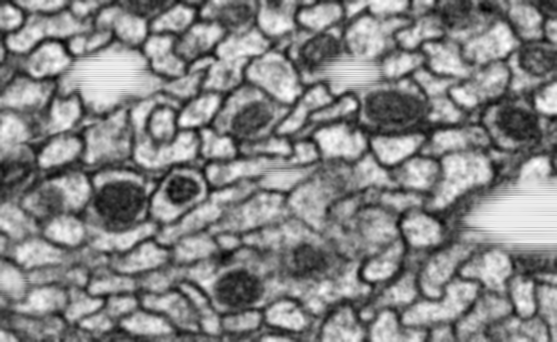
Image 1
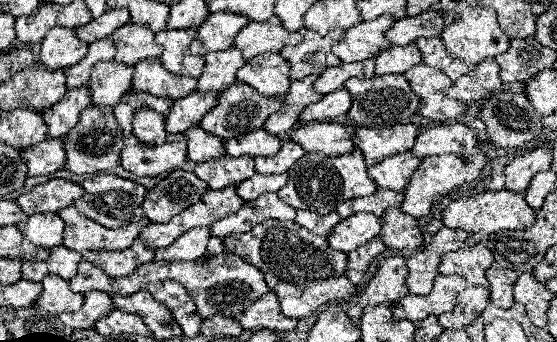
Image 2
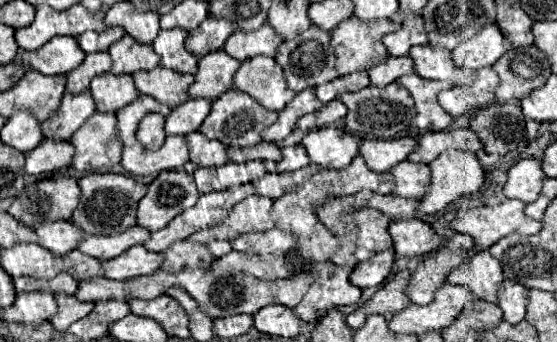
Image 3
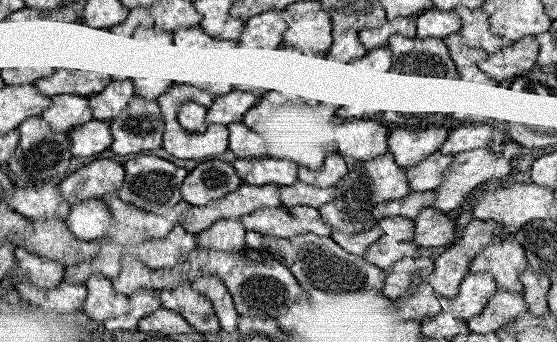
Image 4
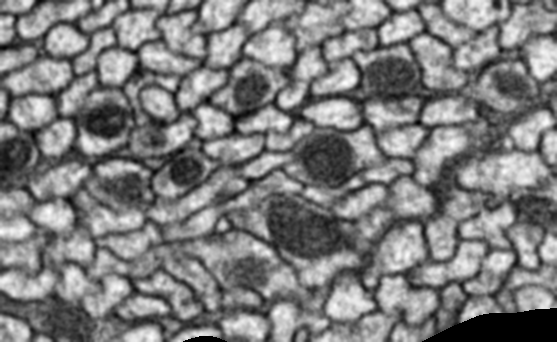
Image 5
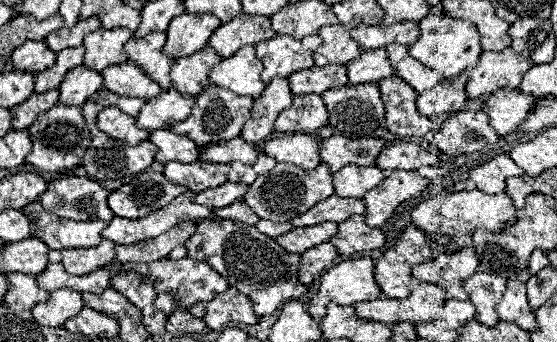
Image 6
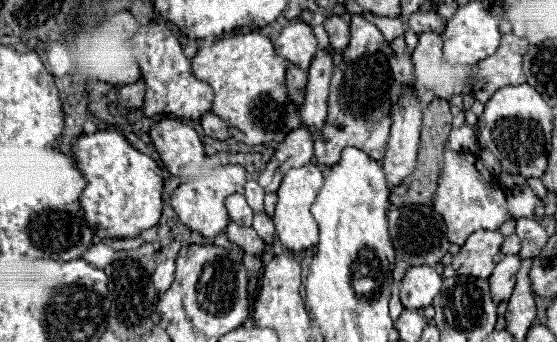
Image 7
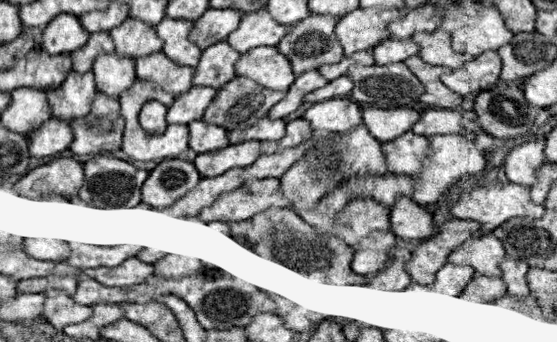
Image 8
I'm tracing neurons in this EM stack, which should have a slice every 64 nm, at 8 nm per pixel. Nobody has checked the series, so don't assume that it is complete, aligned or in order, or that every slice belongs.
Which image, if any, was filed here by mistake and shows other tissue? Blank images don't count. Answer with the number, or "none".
7

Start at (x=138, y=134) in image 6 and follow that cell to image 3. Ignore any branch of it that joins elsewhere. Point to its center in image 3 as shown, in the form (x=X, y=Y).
(x=151, y=133)

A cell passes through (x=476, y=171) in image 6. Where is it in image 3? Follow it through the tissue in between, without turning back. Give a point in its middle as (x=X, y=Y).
(x=526, y=179)

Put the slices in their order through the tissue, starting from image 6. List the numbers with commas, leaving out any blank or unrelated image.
6, 5, 2, 4, 8, 1, 3

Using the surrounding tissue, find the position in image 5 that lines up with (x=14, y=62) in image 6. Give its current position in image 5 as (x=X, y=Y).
(x=48, y=45)

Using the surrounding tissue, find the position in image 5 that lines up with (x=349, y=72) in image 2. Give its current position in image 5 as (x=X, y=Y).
(x=353, y=44)

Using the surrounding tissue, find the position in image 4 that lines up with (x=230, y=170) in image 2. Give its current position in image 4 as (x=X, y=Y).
(x=270, y=170)

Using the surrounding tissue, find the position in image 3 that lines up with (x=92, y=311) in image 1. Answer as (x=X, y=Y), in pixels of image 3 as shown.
(x=81, y=316)

